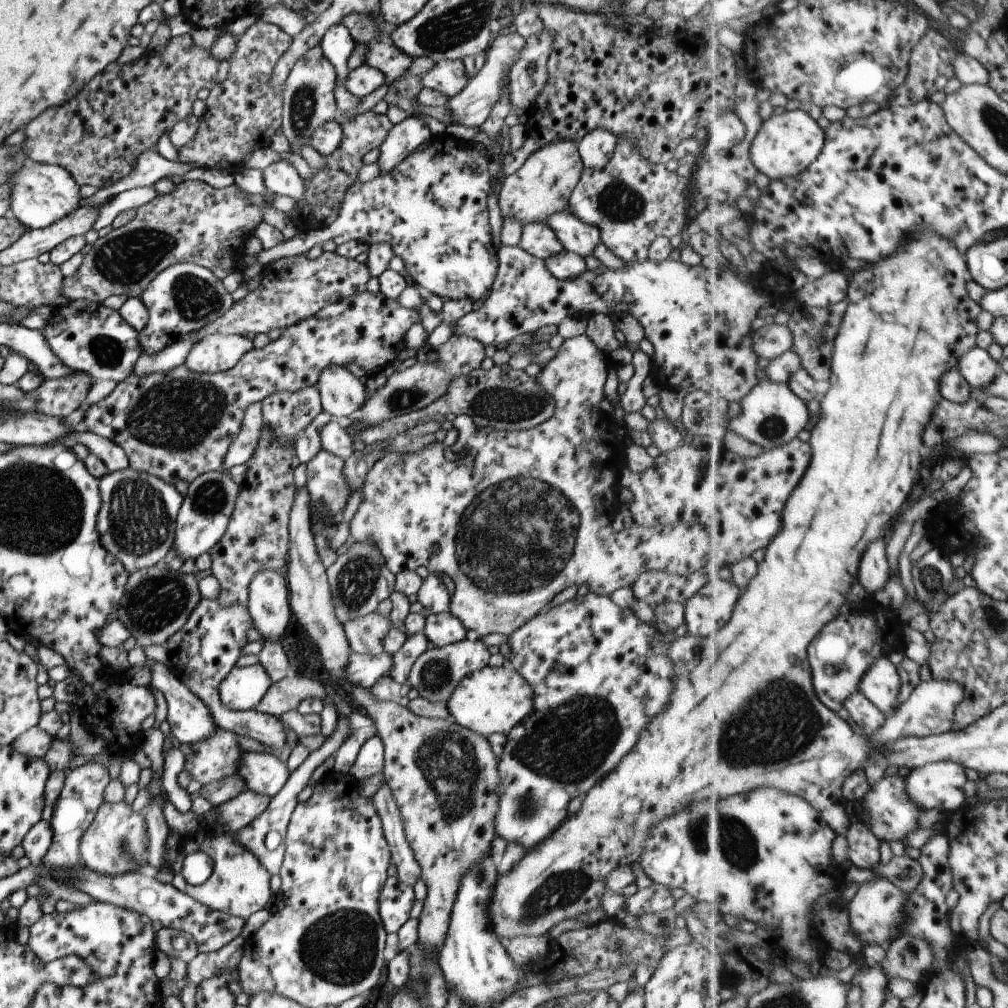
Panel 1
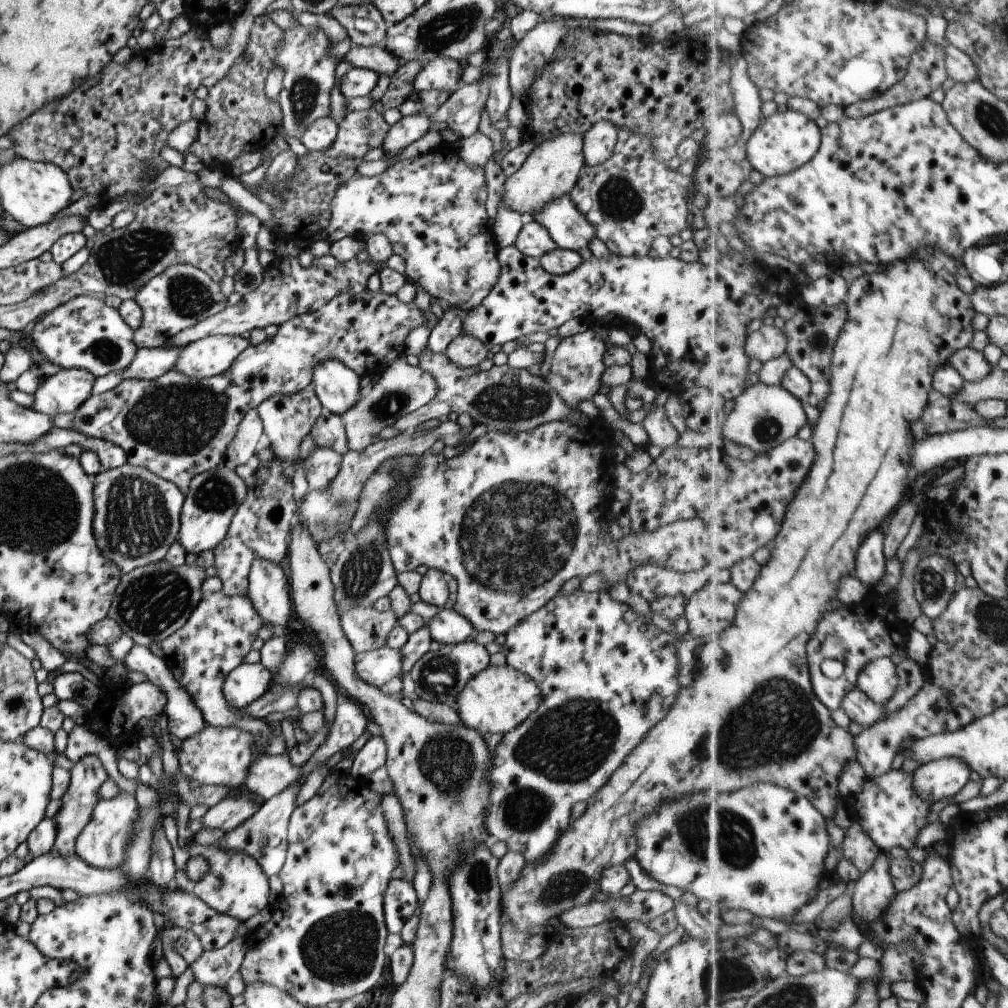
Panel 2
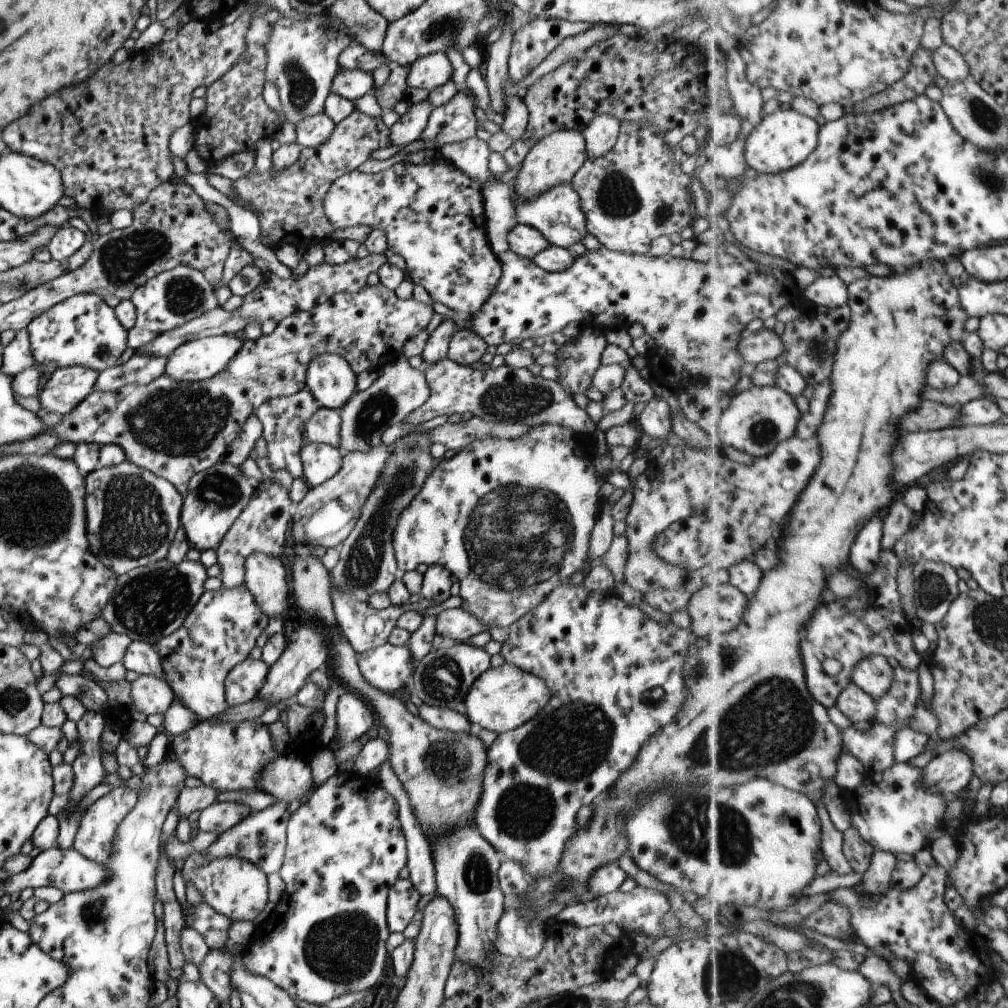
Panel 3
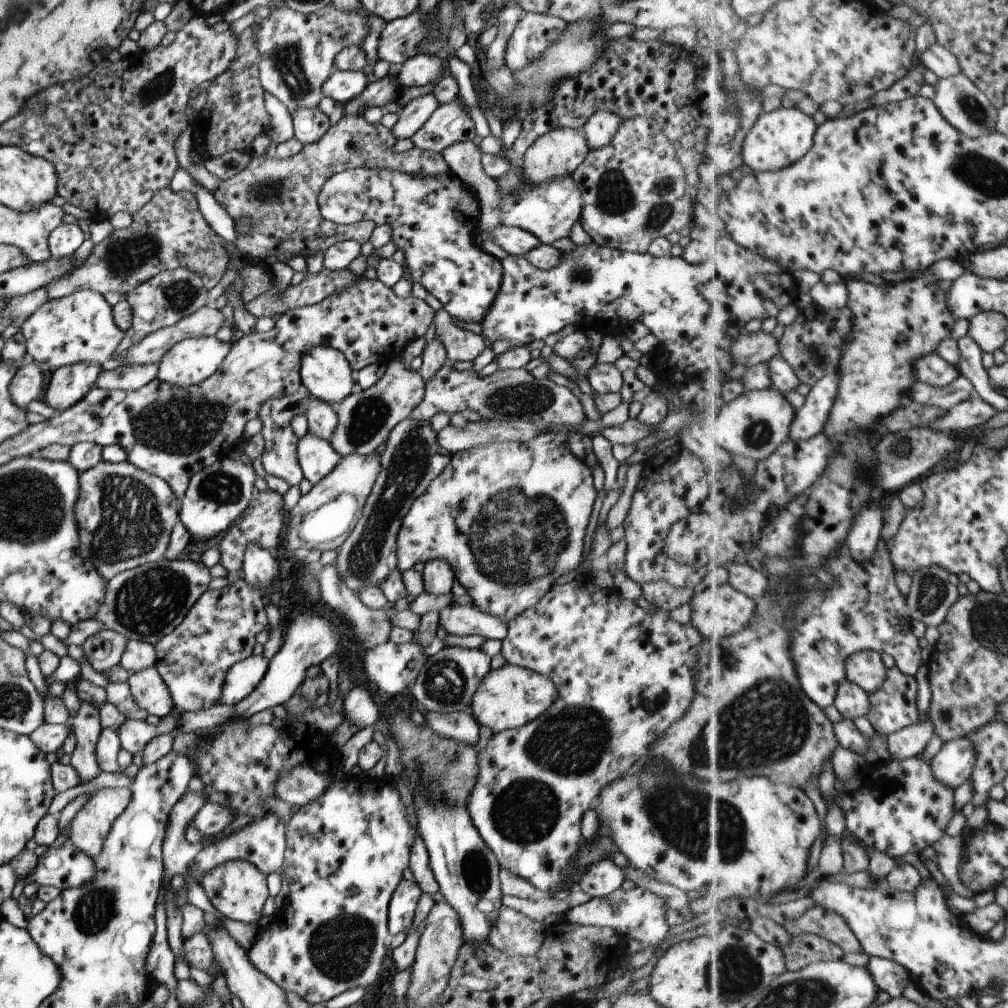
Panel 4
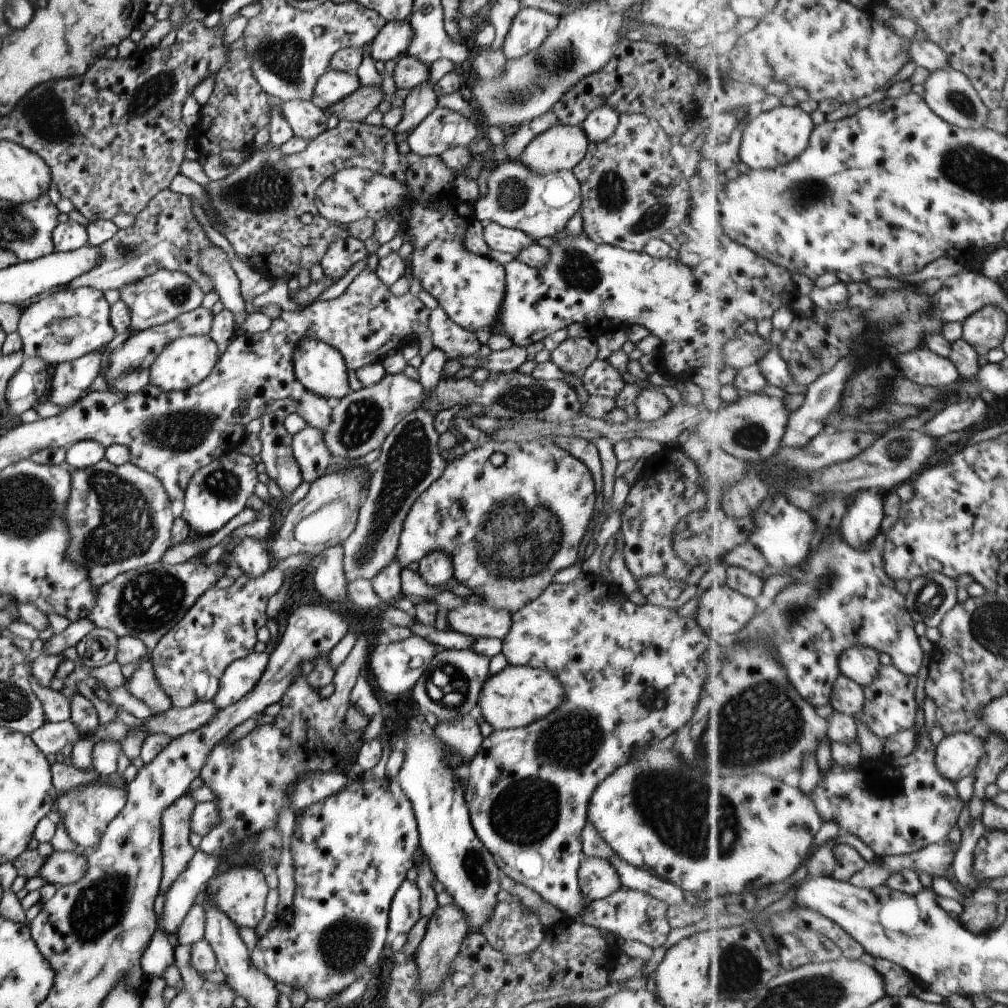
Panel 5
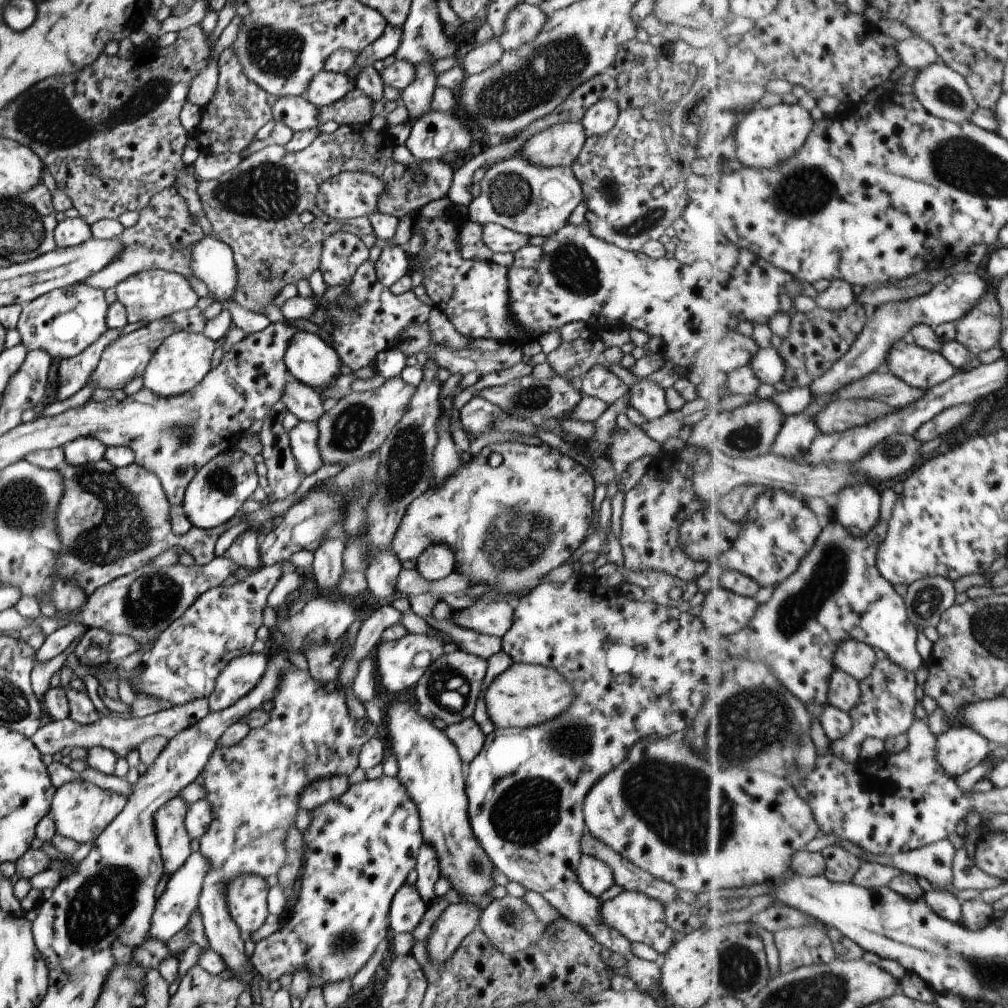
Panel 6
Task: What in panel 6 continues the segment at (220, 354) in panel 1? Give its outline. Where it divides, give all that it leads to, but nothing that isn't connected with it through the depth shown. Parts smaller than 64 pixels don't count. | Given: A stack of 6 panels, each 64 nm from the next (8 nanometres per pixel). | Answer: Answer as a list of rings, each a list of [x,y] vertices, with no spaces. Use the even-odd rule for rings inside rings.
[[[177,332],[168,336],[160,344],[160,348],[156,350],[154,356],[150,358],[146,370],[143,372],[143,388],[152,390],[154,394],[158,394],[162,398],[180,396],[184,392],[190,392],[210,372],[212,354],[217,347],[218,342],[203,333]]]

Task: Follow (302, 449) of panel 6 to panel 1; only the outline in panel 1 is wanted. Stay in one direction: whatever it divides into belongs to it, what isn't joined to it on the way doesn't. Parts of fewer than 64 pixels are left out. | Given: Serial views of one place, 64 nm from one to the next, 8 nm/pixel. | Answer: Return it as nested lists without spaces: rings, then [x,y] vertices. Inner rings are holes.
[[[322,449],[309,463],[306,463],[307,470],[307,488],[309,496],[312,501],[322,500],[324,502],[324,512],[322,512],[322,520],[318,522],[311,522],[312,536],[314,537],[314,544],[316,545],[316,550],[318,550],[318,556],[322,559],[322,564],[324,568],[332,566],[336,560],[338,560],[338,555],[336,550],[330,546],[330,540],[334,537],[338,525],[341,523],[341,515],[346,507],[348,498],[350,495],[350,488],[344,480],[344,463],[345,460],[326,452]]]

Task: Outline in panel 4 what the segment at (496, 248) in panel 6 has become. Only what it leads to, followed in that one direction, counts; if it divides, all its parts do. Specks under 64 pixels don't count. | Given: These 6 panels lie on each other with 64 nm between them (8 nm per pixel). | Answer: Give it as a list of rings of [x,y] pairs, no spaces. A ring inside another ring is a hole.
[[[504,225],[500,226],[500,228],[494,228],[490,232],[490,238],[502,250],[506,250],[508,254],[514,257],[525,257],[530,250],[534,250],[534,248],[538,248],[538,246],[543,244],[534,234],[530,234],[524,228],[507,227]]]

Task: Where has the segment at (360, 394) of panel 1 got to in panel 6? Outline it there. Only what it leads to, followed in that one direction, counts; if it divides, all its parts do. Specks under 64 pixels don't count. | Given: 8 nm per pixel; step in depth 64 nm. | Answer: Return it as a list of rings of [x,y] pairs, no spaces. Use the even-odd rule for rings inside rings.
[[[296,332],[284,352],[284,364],[296,380],[317,393],[340,374],[342,360],[332,345],[316,333]]]

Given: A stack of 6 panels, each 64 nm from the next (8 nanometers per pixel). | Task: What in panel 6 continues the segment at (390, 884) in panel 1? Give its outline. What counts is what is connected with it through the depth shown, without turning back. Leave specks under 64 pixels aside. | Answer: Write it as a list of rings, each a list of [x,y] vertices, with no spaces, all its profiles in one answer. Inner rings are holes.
[[[405,883],[392,899],[388,931],[392,933],[392,936],[411,933],[422,922],[427,910],[426,902],[422,900],[415,884]]]

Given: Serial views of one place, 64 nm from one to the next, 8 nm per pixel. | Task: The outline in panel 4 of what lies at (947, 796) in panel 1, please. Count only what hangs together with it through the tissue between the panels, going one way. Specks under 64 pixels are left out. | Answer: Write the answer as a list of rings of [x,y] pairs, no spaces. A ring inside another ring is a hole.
[[[964,737],[943,743],[941,751],[932,760],[932,766],[938,780],[958,790],[973,780],[977,762],[976,744],[971,737]]]

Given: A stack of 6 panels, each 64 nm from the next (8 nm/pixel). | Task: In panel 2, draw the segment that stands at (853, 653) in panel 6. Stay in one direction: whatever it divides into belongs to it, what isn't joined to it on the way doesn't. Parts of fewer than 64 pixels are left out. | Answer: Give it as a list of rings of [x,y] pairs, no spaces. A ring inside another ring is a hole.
[[[879,657],[866,666],[857,686],[880,706],[888,706],[900,688],[899,666],[890,657]]]

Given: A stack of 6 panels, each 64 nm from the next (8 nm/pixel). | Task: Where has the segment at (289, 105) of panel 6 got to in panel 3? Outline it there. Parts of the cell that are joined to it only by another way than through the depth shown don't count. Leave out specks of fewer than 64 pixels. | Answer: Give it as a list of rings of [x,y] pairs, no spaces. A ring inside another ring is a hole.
[[[326,113],[304,118],[295,126],[297,142],[306,148],[322,146],[334,134],[334,128],[336,124]]]

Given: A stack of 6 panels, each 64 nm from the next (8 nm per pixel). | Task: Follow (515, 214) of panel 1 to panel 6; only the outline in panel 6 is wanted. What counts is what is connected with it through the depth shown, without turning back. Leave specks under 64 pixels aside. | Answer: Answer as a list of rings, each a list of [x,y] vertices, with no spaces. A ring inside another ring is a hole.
[[[581,122],[555,124],[528,138],[522,148],[522,156],[534,166],[571,167],[580,156],[586,139]]]

